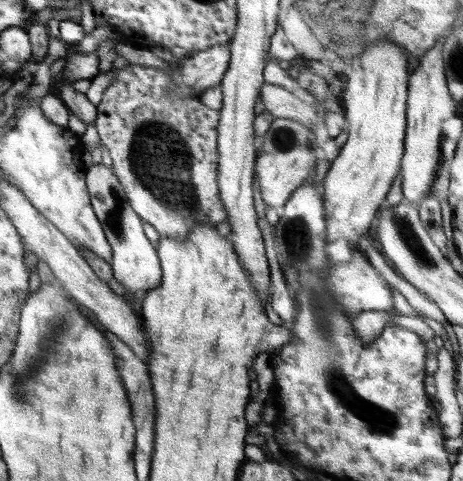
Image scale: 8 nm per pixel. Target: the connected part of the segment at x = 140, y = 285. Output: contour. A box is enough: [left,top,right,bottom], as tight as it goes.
[87,164,161,293]

